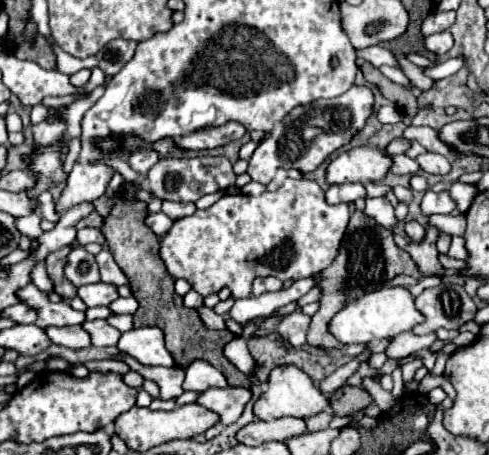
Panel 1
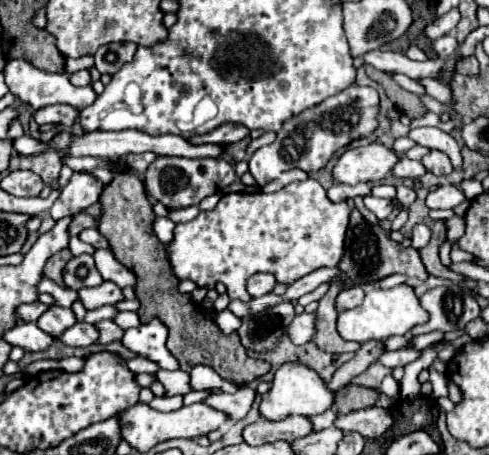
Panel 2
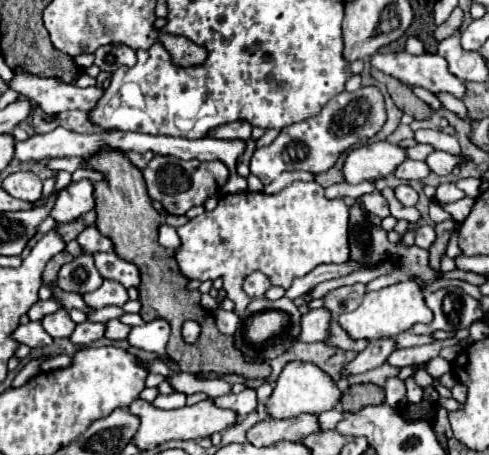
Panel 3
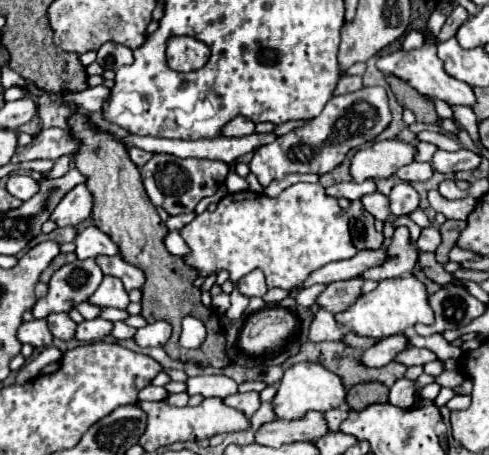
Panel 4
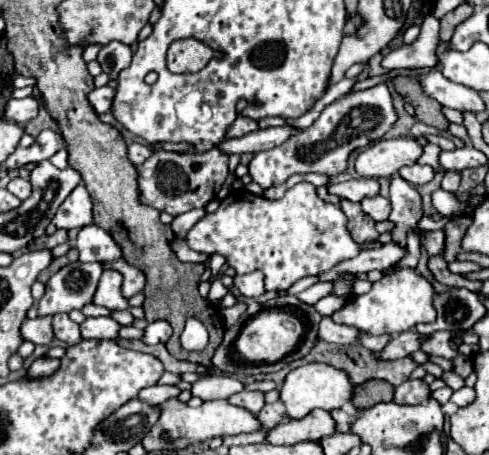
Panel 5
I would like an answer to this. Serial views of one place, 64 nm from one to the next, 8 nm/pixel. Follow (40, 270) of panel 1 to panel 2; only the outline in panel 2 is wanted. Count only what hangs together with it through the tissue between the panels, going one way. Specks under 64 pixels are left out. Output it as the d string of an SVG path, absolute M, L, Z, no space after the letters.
M42 276L40 284L38 284L38 292L40 292L40 294L42 294L42 292L48 292L48 294L54 298L54 302L56 302L58 306L62 306L62 308L70 308L70 306L78 300L78 292L76 292L76 290L62 288L62 286L58 286L56 282L48 280L46 276Z

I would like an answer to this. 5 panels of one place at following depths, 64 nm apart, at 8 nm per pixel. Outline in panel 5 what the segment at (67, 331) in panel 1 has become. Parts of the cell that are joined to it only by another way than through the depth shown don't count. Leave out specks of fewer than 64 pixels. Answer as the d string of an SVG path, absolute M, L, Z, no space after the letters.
M86 318L80 324L82 338L94 338L94 340L104 340L104 338L118 338L120 324L114 318Z

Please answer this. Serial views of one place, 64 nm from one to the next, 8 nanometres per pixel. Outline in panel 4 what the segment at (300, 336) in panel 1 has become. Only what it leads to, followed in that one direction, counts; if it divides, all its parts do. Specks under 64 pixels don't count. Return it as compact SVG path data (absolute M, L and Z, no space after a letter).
M320 310L316 312L314 316L314 322L310 326L310 332L308 332L308 340L312 342L342 342L344 340L344 328L338 326L338 322L334 320L334 314L326 312L326 310Z

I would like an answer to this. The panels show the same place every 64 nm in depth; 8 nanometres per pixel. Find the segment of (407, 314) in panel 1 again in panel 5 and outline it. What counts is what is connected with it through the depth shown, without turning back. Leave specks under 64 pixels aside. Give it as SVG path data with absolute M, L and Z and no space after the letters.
M396 268L386 270L386 274L372 284L372 290L362 296L350 296L344 304L344 308L336 310L332 314L332 320L338 324L360 328L362 332L368 332L372 336L378 334L400 334L410 328L414 328L420 322L432 322L436 320L434 310L434 286L418 274L414 268Z

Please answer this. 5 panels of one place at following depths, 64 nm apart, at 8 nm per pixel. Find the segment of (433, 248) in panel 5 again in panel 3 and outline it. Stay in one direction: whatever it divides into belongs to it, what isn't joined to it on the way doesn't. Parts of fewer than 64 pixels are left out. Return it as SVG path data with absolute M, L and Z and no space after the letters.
M420 226L416 234L416 246L428 250L432 246L432 240L436 240L436 232L432 226Z

